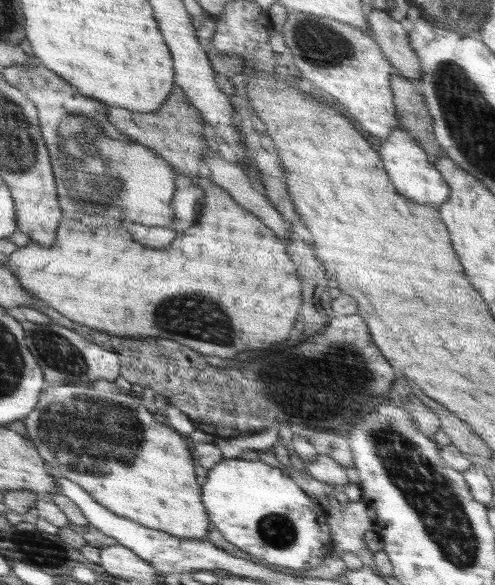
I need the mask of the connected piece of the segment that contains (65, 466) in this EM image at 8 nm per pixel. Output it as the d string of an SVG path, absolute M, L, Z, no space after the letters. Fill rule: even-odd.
M97 380L83 382L79 385L56 385L45 386L44 390L39 394L38 403L35 409L25 418L25 436L31 442L38 454L42 456L45 463L53 471L54 474L63 476L65 479L78 483L97 503L106 507L109 511L136 521L138 524L164 531L169 535L184 538L201 538L207 540L207 530L209 529L210 519L206 512L205 506L201 501L202 486L196 480L195 465L192 458L190 441L188 438L173 429L170 425L158 422L155 418L155 411L147 411L145 405L139 399L133 399L131 393L119 388L115 382L107 380Z

